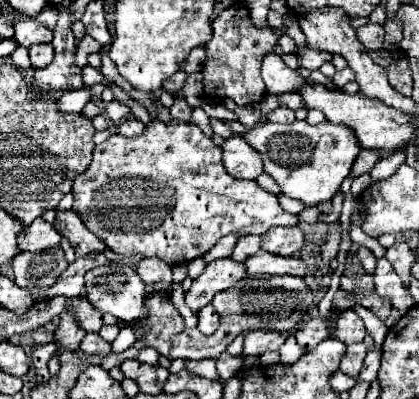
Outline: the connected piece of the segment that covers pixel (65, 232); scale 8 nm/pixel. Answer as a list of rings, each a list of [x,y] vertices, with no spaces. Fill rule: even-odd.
[[[57,210],[53,226],[61,236],[65,236],[69,240],[69,244],[75,248],[77,256],[87,256],[91,252],[105,250],[105,242],[99,240],[97,236],[93,236],[93,232],[89,232],[85,228],[81,218],[77,218],[77,214],[73,210]]]

